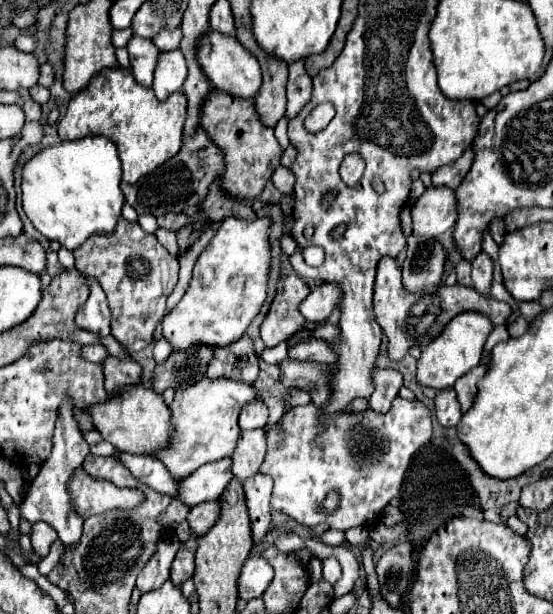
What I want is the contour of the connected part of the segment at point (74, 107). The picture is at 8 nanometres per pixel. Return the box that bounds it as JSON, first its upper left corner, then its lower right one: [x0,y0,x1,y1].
[58,67,188,183]

